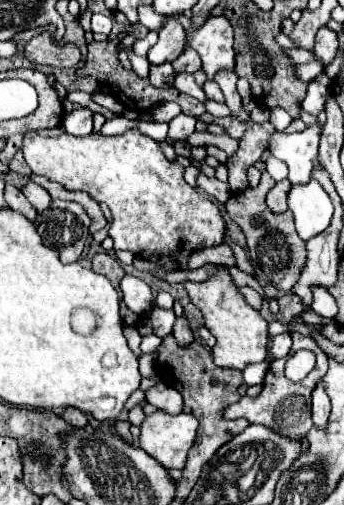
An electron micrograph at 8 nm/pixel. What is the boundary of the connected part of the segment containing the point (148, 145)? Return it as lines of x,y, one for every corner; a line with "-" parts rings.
131,129
117,137
105,137
101,133
91,133
87,137
75,137
67,133
61,137
43,137
37,133
25,133
21,151
35,175
47,177
49,181
63,185
67,191
83,191
97,203
107,203
113,215
109,237
115,241
115,251
127,249
135,253
135,257
153,261
171,273
177,269
187,269
187,261
197,249
217,247
225,239
227,225
219,207
201,191
187,185
183,179
185,167
177,161
167,161
159,149
159,143
139,133
139,129

